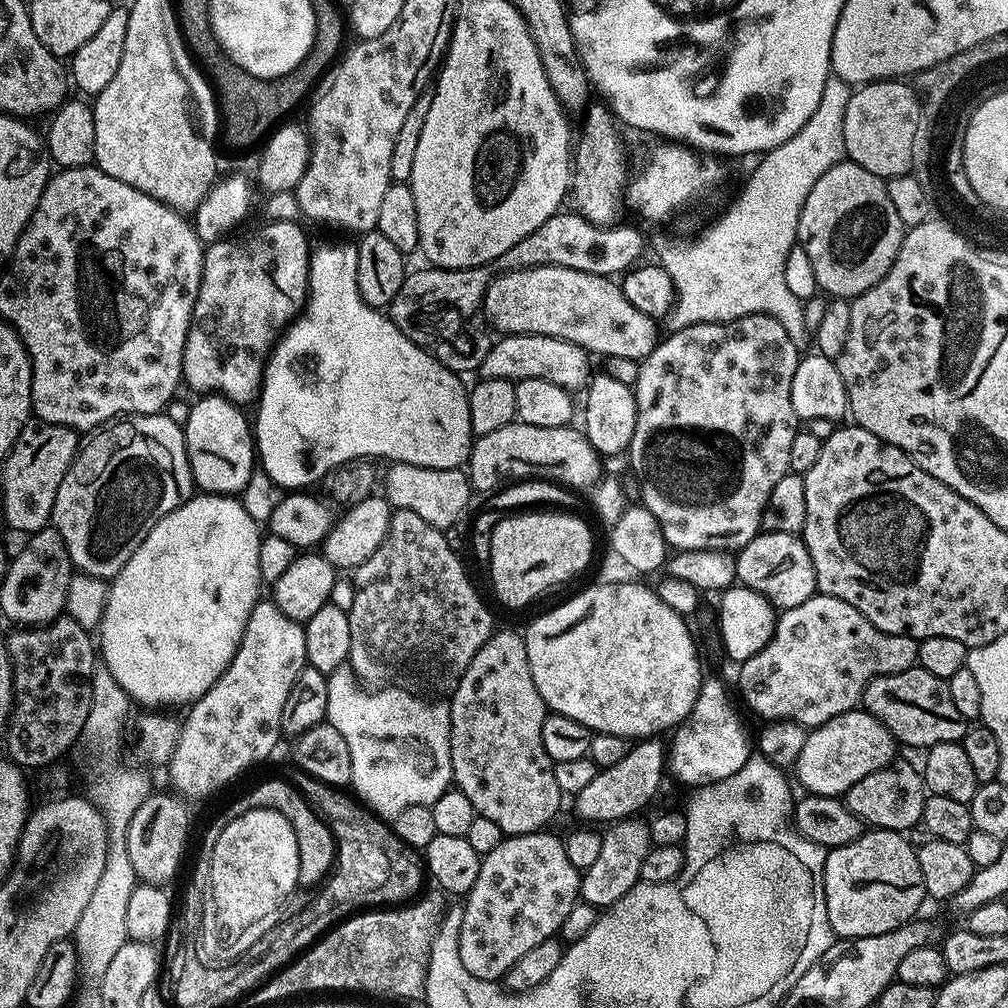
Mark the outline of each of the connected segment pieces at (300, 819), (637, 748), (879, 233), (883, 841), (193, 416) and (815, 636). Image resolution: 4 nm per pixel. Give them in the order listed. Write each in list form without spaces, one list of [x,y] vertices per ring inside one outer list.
[[[264,780],[261,784],[254,785],[245,796],[238,797],[229,806],[226,816],[228,820],[233,820],[255,808],[269,808],[282,814],[282,818],[286,818],[286,822],[290,822],[290,826],[294,830],[294,838],[298,842],[300,884],[306,886],[306,884],[317,883],[316,885],[319,885],[331,873],[336,862],[336,838],[333,836],[327,820],[309,804],[308,799],[300,793],[300,789],[296,787],[295,783],[288,781],[287,784],[284,780]]]
[[[644,738],[629,747],[626,758],[618,762],[618,766],[610,766],[597,771],[594,782],[590,782],[582,790],[582,794],[574,797],[576,812],[581,821],[592,826],[607,826],[617,820],[635,817],[652,799],[660,788],[660,770],[663,771],[666,756],[659,739]]]
[[[841,162],[826,170],[802,206],[796,239],[814,266],[816,287],[832,298],[855,298],[890,270],[906,231],[881,177],[862,166]]]
[[[868,830],[856,840],[831,849],[824,857],[824,897],[828,921],[837,937],[857,940],[863,936],[886,934],[901,928],[915,917],[915,912],[926,901],[922,866],[916,857],[917,849],[904,841],[901,833],[891,830]]]
[[[215,394],[205,395],[188,412],[188,421],[183,421],[184,445],[192,471],[192,483],[201,493],[218,496],[240,494],[254,471],[254,432],[250,420],[243,416],[241,409],[231,401]]]
[[[817,594],[802,602],[802,606],[786,608],[779,613],[772,641],[763,651],[739,665],[740,692],[745,702],[769,721],[795,720],[801,726],[825,724],[835,716],[853,711],[858,697],[863,695],[874,677],[905,672],[907,668],[913,667],[917,663],[917,647],[917,641],[910,636],[890,634],[875,628],[861,612],[850,606],[850,602]]]

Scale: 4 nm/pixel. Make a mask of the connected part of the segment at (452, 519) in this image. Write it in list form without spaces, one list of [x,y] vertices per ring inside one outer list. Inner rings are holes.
[[[398,462],[391,463],[388,468],[384,496],[393,507],[410,509],[423,521],[441,530],[459,523],[458,518],[472,495],[471,483],[461,469],[424,468]]]

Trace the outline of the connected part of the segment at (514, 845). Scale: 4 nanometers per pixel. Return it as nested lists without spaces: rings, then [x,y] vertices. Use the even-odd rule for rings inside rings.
[[[541,830],[525,836],[504,836],[488,853],[483,853],[478,878],[466,893],[465,900],[468,901],[462,905],[464,917],[459,934],[462,966],[466,966],[474,978],[493,982],[504,978],[524,954],[561,931],[567,916],[581,899],[581,869],[576,868],[570,858],[566,858],[563,839],[550,833]]]

